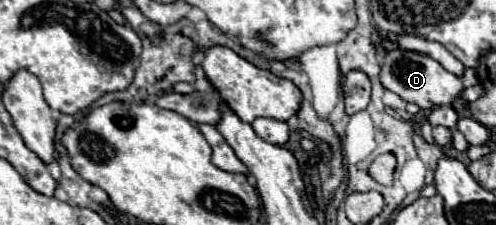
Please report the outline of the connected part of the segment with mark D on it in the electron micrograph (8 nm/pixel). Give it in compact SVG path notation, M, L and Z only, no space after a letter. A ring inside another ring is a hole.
M412 50L386 52L384 64L380 70L380 80L382 80L384 88L396 92L406 102L418 104L422 110L430 110L432 106L450 106L462 94L462 90L478 84L478 76L476 76L474 68L466 68L466 72L462 76L456 76L456 74L444 70L434 58L420 54L420 52L412 52Z

